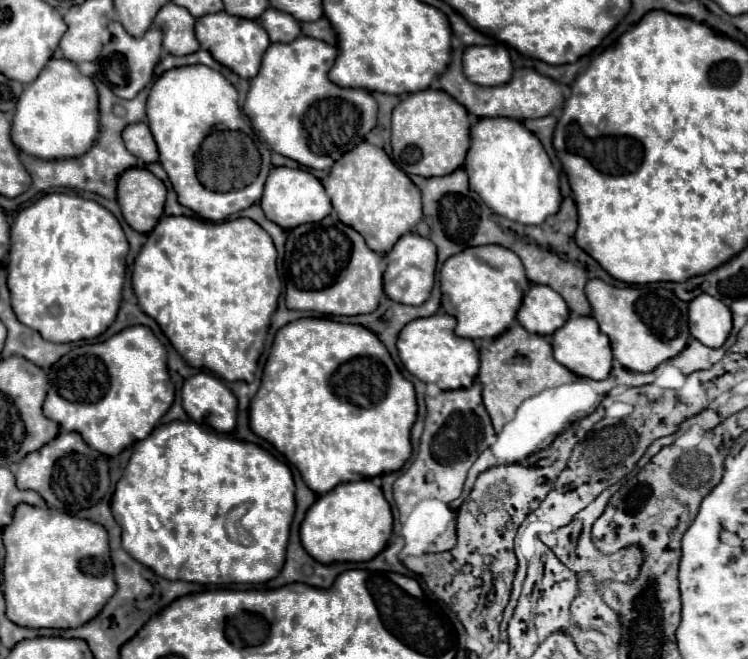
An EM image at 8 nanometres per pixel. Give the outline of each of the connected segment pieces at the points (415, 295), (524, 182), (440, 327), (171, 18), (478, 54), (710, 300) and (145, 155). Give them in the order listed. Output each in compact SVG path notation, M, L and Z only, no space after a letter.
M407 233L403 235L395 247L385 255L387 269L383 273L383 289L385 295L403 305L421 305L435 283L435 267L437 267L437 253L431 239L423 239L421 235Z
M491 117L479 119L471 127L471 147L467 151L467 161L463 169L469 175L471 191L479 191L479 197L497 213L511 221L523 225L541 225L549 215L555 215L561 205L561 191L559 191L559 175L553 169L541 141L525 129L521 121L507 119L507 117Z
M435 313L431 317L415 319L407 323L397 339L399 359L405 369L419 377L423 383L437 383L441 389L471 387L479 371L479 351L471 339L455 335L455 319L447 313Z
M167 3L155 17L153 25L163 33L163 49L171 55L189 55L199 49L193 33L195 17L175 3Z
M503 43L489 47L489 45L475 45L475 47L467 47L463 53L463 71L467 75L467 79L471 79L473 83L479 85L503 85L511 79L511 59L509 59L509 51Z
M701 293L689 303L689 331L707 347L721 347L731 331L731 311L715 297Z
M143 121L127 125L123 129L123 143L145 165L155 163L157 157L159 157L155 141L153 141L153 135L151 135L147 123L143 123Z

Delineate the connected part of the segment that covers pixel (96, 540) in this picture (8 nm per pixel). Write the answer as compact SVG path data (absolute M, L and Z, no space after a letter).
M17 505L15 515L13 515L13 523L9 527L3 529L3 545L5 545L5 561L3 561L3 595L5 595L5 603L7 603L7 619L11 619L15 625L19 627L29 627L29 629L43 629L43 627L55 627L55 629L75 629L85 625L87 621L91 621L103 607L105 603L111 599L111 595L115 593L117 585L115 585L115 577L113 577L113 565L111 565L111 555L109 555L109 541L107 541L107 531L103 525L87 521L87 519L79 519L79 517L71 517L63 511L51 511L51 509L39 509L33 505Z

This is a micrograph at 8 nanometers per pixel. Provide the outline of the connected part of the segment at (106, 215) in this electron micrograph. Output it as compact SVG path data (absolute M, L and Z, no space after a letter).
M65 193L41 197L37 203L23 209L11 225L7 285L17 319L53 343L71 343L101 335L117 317L125 281L127 251L129 243L117 217L97 201Z

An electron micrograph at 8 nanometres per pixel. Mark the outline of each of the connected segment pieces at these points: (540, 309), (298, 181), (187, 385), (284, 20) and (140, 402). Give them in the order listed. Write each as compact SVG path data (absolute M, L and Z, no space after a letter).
M533 285L523 297L517 321L537 335L553 335L569 319L569 307L563 297L547 285Z
M289 167L271 169L259 203L265 217L283 229L295 229L303 223L317 223L331 211L331 201L327 199L321 181L305 169L289 169Z
M197 373L183 383L181 403L185 413L199 425L219 433L229 433L235 427L237 399L209 373Z
M269 7L257 19L257 23L269 33L271 43L291 43L301 35L299 21L295 21L291 15L283 15L281 11L275 11L273 7Z
M133 325L101 343L87 343L73 347L63 355L49 371L49 391L43 405L43 413L55 419L65 431L75 431L83 437L95 451L115 457L133 443L145 439L165 411L171 407L175 397L175 387L167 373L167 353L161 341L145 325Z

